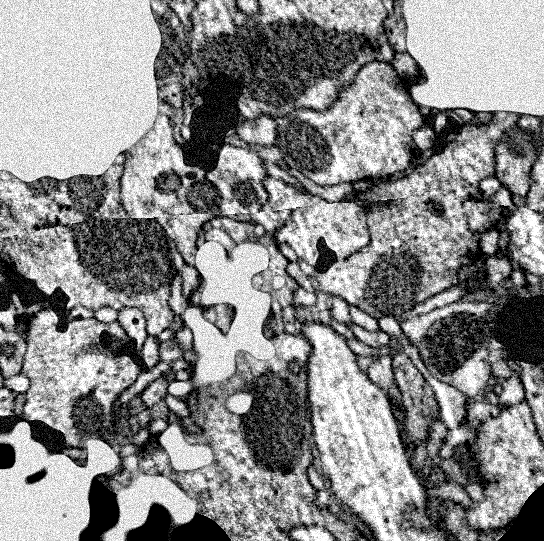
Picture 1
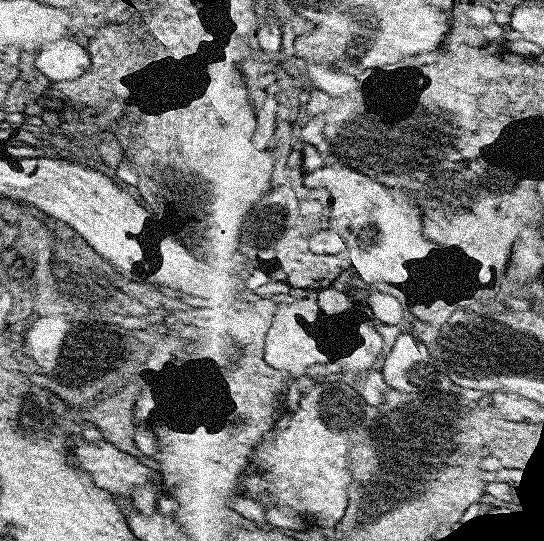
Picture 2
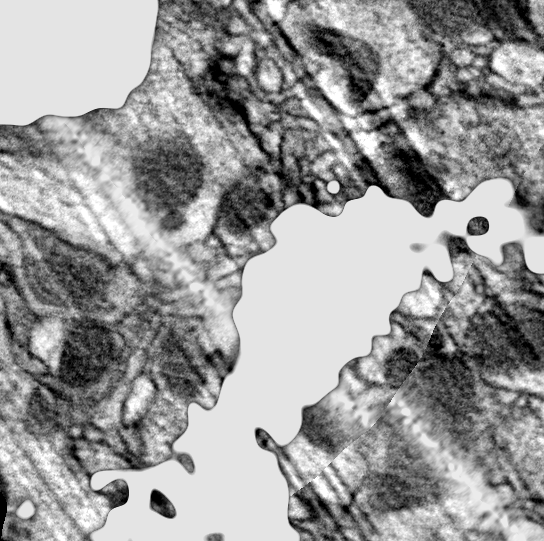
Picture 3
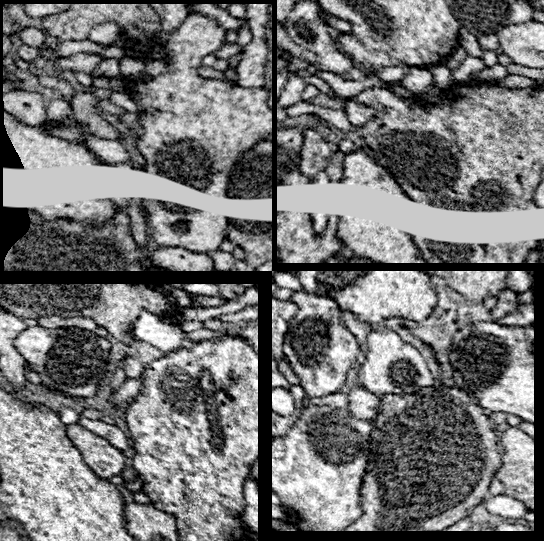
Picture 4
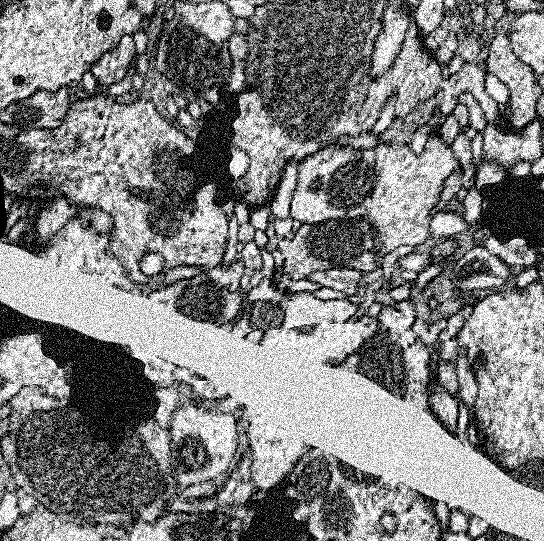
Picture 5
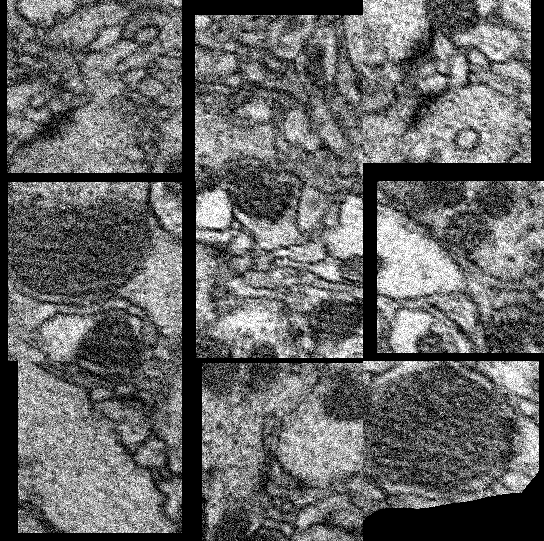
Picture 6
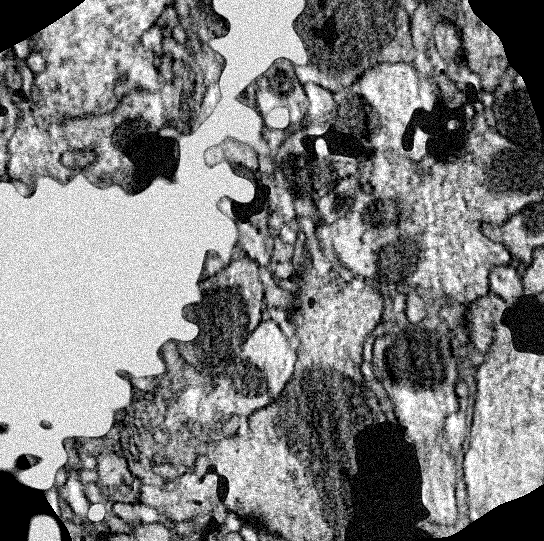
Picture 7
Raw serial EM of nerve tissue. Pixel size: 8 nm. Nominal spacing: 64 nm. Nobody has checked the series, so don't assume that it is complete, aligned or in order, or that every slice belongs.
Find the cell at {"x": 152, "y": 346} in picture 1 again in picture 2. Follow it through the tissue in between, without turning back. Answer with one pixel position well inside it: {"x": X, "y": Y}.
{"x": 294, "y": 65}

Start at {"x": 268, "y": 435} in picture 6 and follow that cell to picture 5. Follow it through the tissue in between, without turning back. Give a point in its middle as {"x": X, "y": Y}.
{"x": 99, "y": 220}

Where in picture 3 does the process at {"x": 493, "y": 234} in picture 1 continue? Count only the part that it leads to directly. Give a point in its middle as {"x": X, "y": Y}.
{"x": 131, "y": 438}

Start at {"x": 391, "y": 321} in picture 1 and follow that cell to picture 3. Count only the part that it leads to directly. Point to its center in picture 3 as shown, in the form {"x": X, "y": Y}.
{"x": 184, "y": 324}

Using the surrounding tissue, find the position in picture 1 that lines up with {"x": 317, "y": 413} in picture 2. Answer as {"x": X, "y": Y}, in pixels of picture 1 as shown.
{"x": 329, "y": 159}

